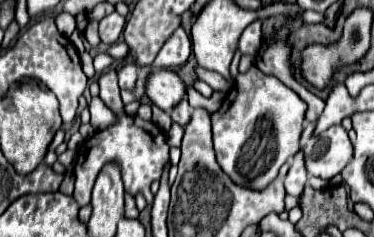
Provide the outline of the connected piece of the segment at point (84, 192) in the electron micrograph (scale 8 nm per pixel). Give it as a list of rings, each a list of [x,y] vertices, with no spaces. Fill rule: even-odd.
[[[114,69],[102,73],[98,79],[98,85],[100,85],[100,99],[106,103],[108,109],[112,109],[112,113],[116,115],[116,123],[96,131],[92,137],[88,137],[78,147],[78,157],[76,157],[76,167],[74,167],[76,185],[74,185],[72,197],[76,199],[76,203],[80,207],[88,205],[98,173],[102,171],[104,165],[116,163],[116,165],[120,165],[122,177],[126,177],[126,193],[130,193],[132,197],[144,195],[146,203],[152,205],[154,195],[150,193],[150,185],[152,185],[152,181],[160,181],[164,167],[170,163],[170,157],[168,157],[170,147],[166,143],[166,135],[152,121],[144,121],[138,115],[128,115],[124,111],[124,103],[120,99],[120,89],[118,89],[118,79],[116,79]]]

